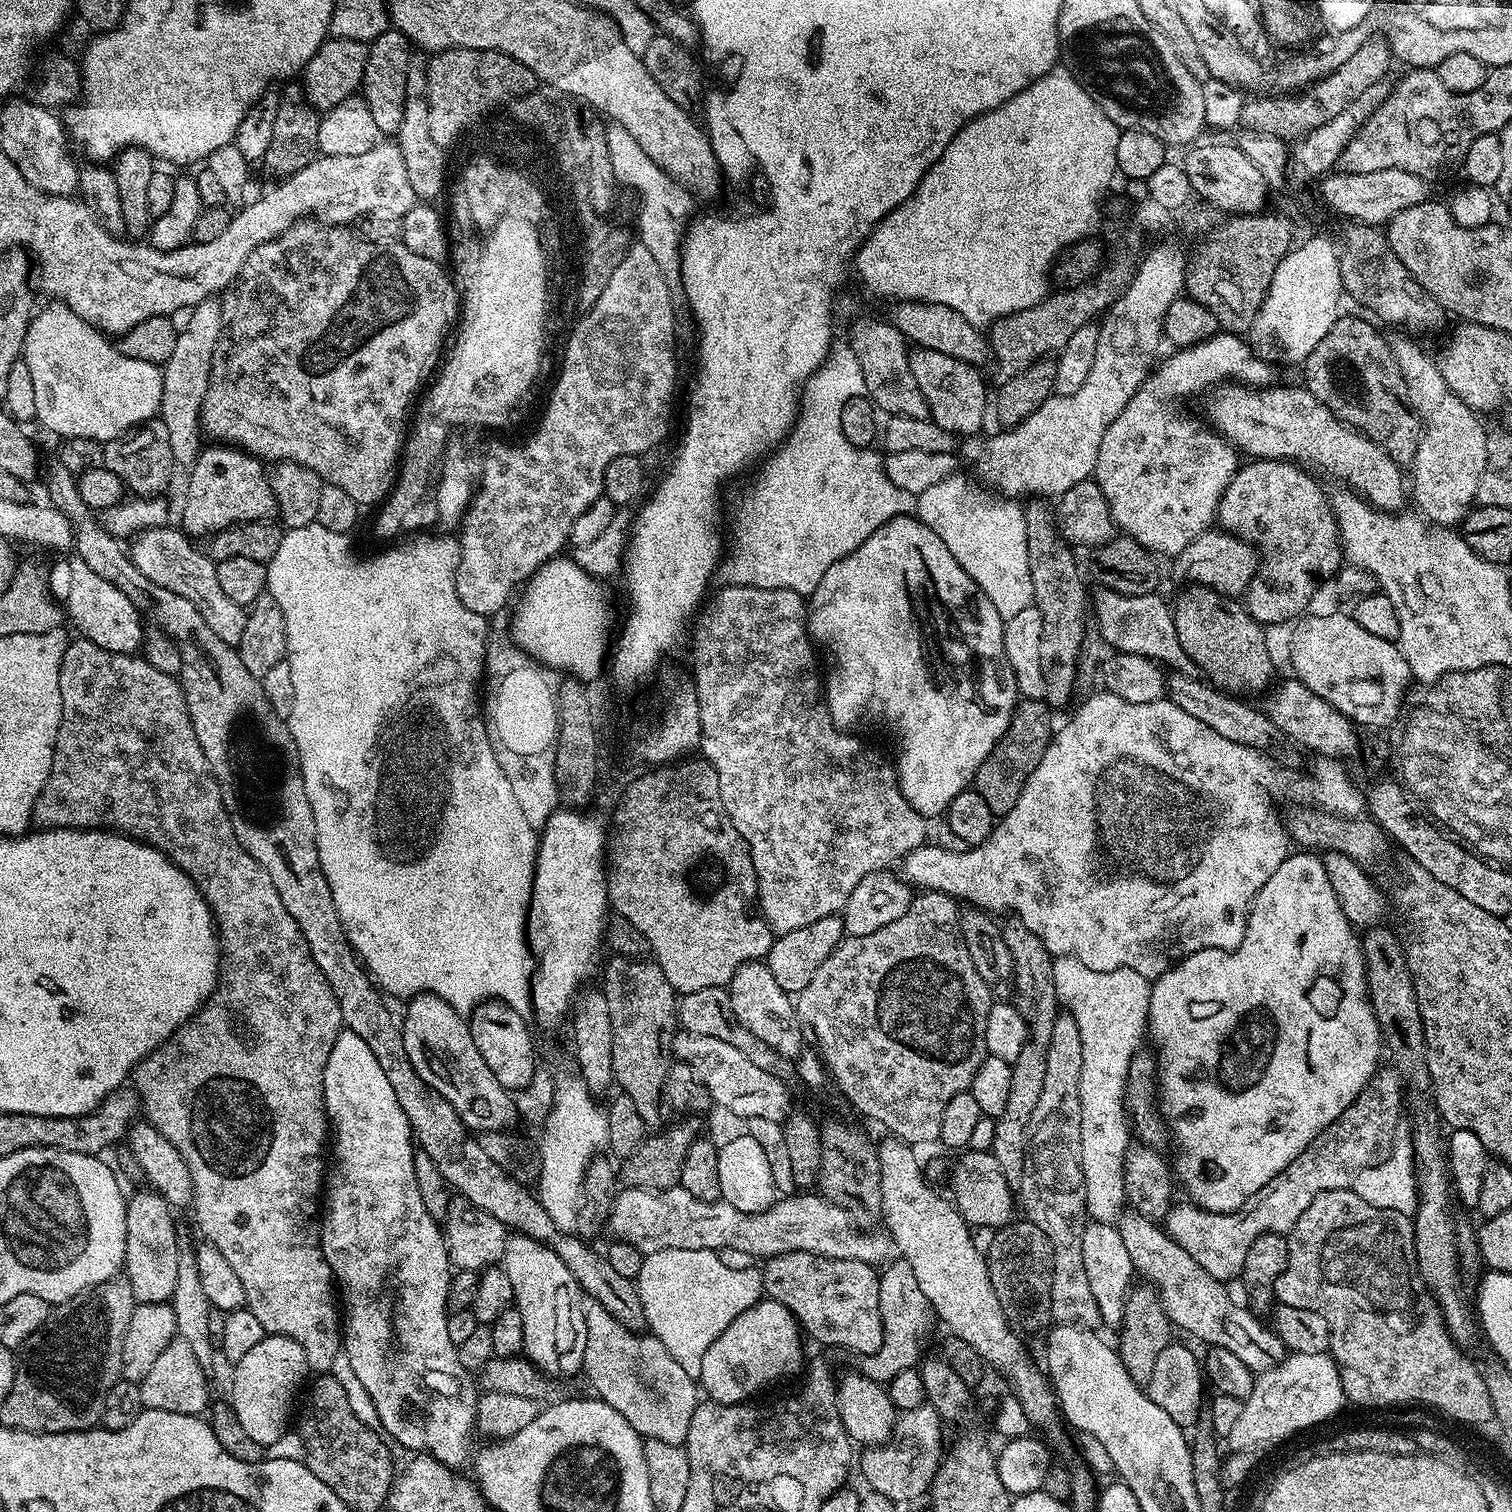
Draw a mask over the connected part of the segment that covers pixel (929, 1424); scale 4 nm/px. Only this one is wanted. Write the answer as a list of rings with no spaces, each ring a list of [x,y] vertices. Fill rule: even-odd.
[[[925,1402],[920,1404],[914,1410],[903,1413],[897,1419],[896,1429],[892,1431],[891,1436],[882,1444],[868,1446],[863,1449],[864,1457],[859,1457],[858,1468],[864,1471],[864,1480],[869,1485],[871,1491],[882,1494],[886,1498],[890,1498],[893,1504],[903,1506],[907,1500],[916,1500],[927,1493],[929,1485],[936,1471],[940,1469],[940,1461],[942,1459],[942,1444],[940,1448],[940,1427],[942,1421],[938,1413],[932,1408],[931,1404]]]

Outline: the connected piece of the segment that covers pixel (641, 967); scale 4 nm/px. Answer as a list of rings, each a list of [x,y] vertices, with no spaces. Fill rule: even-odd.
[[[613,955],[611,959],[612,961],[609,964],[607,961],[602,968],[602,976],[604,972],[602,991],[606,998],[606,1006],[610,1009],[610,1030],[614,1030],[612,1079],[615,1087],[634,1102],[645,1129],[660,1130],[666,1124],[664,1087],[668,1071],[674,1063],[672,1043],[678,1031],[678,993],[670,986],[670,982],[666,982],[666,974],[662,974],[662,966],[658,966],[655,959],[631,960],[617,955]]]

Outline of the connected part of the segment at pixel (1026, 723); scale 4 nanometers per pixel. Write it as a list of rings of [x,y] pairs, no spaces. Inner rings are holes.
[[[1021,699],[1016,705],[1006,734],[996,743],[986,762],[982,762],[976,772],[974,790],[986,801],[986,806],[990,806],[993,817],[999,818],[1014,810],[1014,802],[1018,802],[1018,794],[1022,794],[1022,786],[1027,782],[1029,772],[1034,770],[1034,766],[1038,766],[1046,746],[1053,738],[1052,716],[1053,709],[1043,700]]]

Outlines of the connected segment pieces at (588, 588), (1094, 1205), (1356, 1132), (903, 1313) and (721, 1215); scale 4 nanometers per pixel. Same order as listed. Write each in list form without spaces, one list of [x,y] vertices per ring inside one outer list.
[[[561,554],[551,560],[546,561],[537,572],[527,580],[523,585],[522,591],[519,593],[518,599],[515,601],[516,613],[511,613],[510,616],[510,635],[512,638],[512,643],[518,645],[518,647],[524,651],[526,654],[530,654],[534,659],[540,660],[546,667],[555,668],[561,673],[567,674],[569,676],[576,676],[580,680],[585,681],[599,681],[606,672],[606,661],[610,656],[610,641],[614,636],[614,624],[612,628],[612,596],[603,588],[601,581],[597,577],[592,576],[589,572],[582,567],[581,564],[577,564],[575,559],[569,558],[567,560],[567,555]]]
[[[1058,956],[1052,961],[1054,970],[1054,986],[1056,987],[1056,997],[1061,1005],[1072,1015],[1074,1022],[1078,1024],[1078,1035],[1082,1038],[1082,1078],[1078,1082],[1080,1091],[1080,1101],[1082,1102],[1082,1166],[1084,1167],[1084,1181],[1086,1182],[1086,1206],[1089,1217],[1097,1224],[1110,1224],[1119,1221],[1126,1208],[1126,1197],[1124,1195],[1124,1156],[1130,1147],[1128,1132],[1130,1136],[1130,1118],[1126,1113],[1126,1093],[1128,1091],[1128,1071],[1132,1065],[1132,1060],[1141,1051],[1140,1043],[1145,1043],[1146,1029],[1148,1027],[1148,1011],[1150,1010],[1150,994],[1152,985],[1146,977],[1138,974],[1138,970],[1129,968],[1119,968],[1103,972],[1102,970],[1090,970],[1090,966],[1082,966],[1078,958],[1073,956]]]
[[[1390,1066],[1381,1067],[1370,1078],[1362,1094],[1358,1094],[1358,1098],[1354,1098],[1354,1102],[1350,1102],[1350,1106],[1342,1110],[1340,1117],[1330,1126],[1326,1126],[1326,1130],[1322,1130],[1322,1134],[1318,1134],[1318,1138],[1314,1138],[1314,1142],[1310,1142],[1310,1146],[1306,1146],[1306,1150],[1302,1150],[1302,1154],[1298,1154],[1298,1158],[1294,1158],[1294,1162],[1290,1162],[1290,1166],[1286,1166],[1286,1170],[1278,1174],[1278,1178],[1262,1186],[1262,1190],[1258,1190],[1258,1194],[1254,1194],[1254,1198],[1245,1202],[1238,1211],[1211,1212],[1191,1202],[1176,1202],[1168,1209],[1162,1227],[1174,1242],[1178,1242],[1178,1246],[1186,1250],[1186,1254],[1190,1254],[1190,1258],[1194,1258],[1194,1262],[1198,1262],[1198,1266],[1202,1266],[1202,1270],[1206,1270],[1206,1274],[1221,1282],[1229,1282],[1228,1280],[1234,1279],[1235,1276],[1237,1279],[1244,1271],[1246,1253],[1250,1251],[1250,1246],[1254,1246],[1258,1237],[1267,1232],[1288,1233],[1294,1222],[1302,1218],[1302,1210],[1306,1210],[1306,1206],[1310,1206],[1310,1202],[1314,1202],[1318,1194],[1326,1190],[1349,1187],[1362,1169],[1371,1168],[1378,1158],[1389,1151],[1400,1124],[1400,1112],[1402,1116],[1400,1076]]]
[[[892,1258],[883,1265],[879,1273],[878,1306],[882,1310],[882,1346],[869,1356],[859,1357],[854,1364],[855,1371],[871,1380],[887,1382],[893,1380],[902,1370],[916,1368],[921,1363],[920,1351],[924,1348],[924,1339],[934,1325],[934,1313],[926,1294],[918,1287],[914,1269],[910,1262]]]
[[[624,1186],[617,1191],[616,1199],[612,1205],[612,1212],[608,1216],[607,1231],[622,1242],[630,1242],[630,1246],[638,1246],[638,1250],[645,1254],[658,1250],[710,1250],[716,1252],[722,1248],[734,1250],[746,1250],[754,1258],[767,1258],[778,1254],[790,1254],[791,1252],[805,1252],[806,1254],[818,1254],[826,1258],[838,1258],[839,1260],[853,1260],[854,1262],[866,1262],[873,1266],[880,1266],[893,1255],[894,1245],[892,1237],[887,1231],[872,1232],[876,1230],[864,1230],[859,1232],[857,1221],[848,1215],[842,1206],[825,1200],[819,1194],[788,1194],[777,1199],[761,1212],[743,1212],[735,1206],[730,1206],[722,1198],[714,1202],[702,1202],[702,1198],[694,1198],[690,1190],[681,1188],[633,1188]]]

